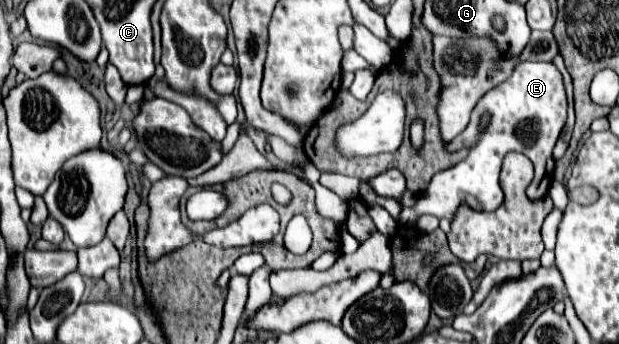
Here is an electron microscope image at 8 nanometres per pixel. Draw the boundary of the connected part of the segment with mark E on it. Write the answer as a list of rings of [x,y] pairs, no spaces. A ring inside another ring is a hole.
[[[519,62],[509,80],[497,84],[489,92],[481,96],[477,106],[471,112],[471,120],[463,134],[467,134],[465,144],[471,146],[471,152],[465,160],[455,164],[453,168],[441,170],[431,178],[429,188],[417,200],[413,208],[403,208],[401,224],[415,224],[415,220],[423,214],[433,214],[437,218],[447,218],[449,222],[455,218],[457,208],[461,204],[475,206],[491,212],[503,204],[503,190],[499,186],[499,172],[503,156],[511,150],[523,152],[535,166],[535,178],[527,186],[527,198],[539,200],[547,196],[553,176],[553,146],[565,126],[568,102],[559,70],[551,62]],[[489,112],[491,124],[485,130],[479,130],[479,118]]]

